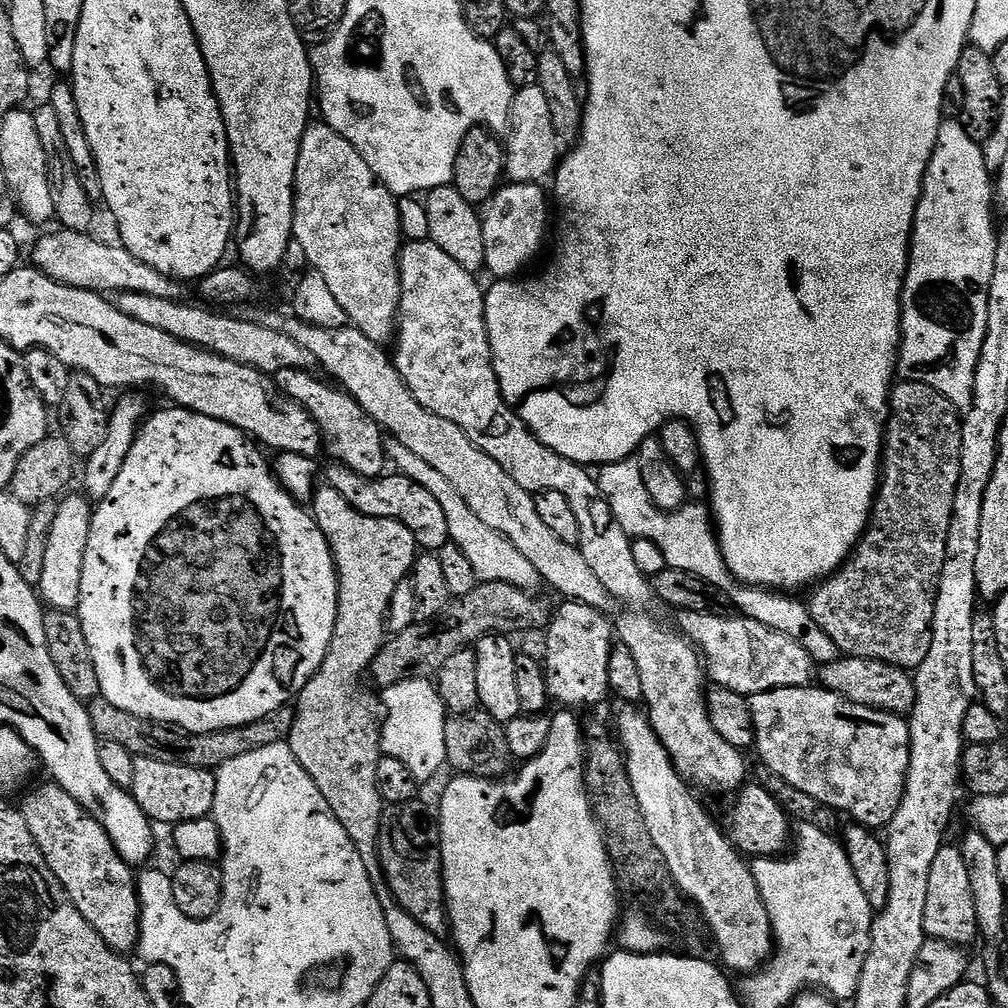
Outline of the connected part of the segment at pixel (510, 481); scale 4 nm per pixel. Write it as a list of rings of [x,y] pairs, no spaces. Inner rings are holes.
[[[289,318],[282,324],[282,330],[294,338],[298,346],[306,346],[306,350],[314,354],[317,365],[321,369],[324,367],[333,376],[331,379],[349,392],[358,406],[362,406],[362,410],[366,410],[366,414],[370,414],[370,418],[374,418],[374,422],[378,422],[391,439],[402,442],[402,446],[418,454],[418,458],[430,462],[438,474],[446,477],[446,482],[450,482],[450,486],[466,498],[466,506],[470,506],[470,510],[474,510],[474,514],[478,514],[490,530],[498,530],[498,534],[522,550],[545,585],[549,584],[554,591],[561,592],[568,602],[594,606],[602,613],[613,607],[614,601],[608,595],[606,586],[598,582],[594,570],[590,570],[586,558],[582,558],[579,547],[561,542],[542,523],[535,495],[522,490],[522,486],[518,486],[518,482],[514,482],[514,478],[510,478],[510,474],[506,474],[506,470],[502,470],[490,454],[478,450],[478,446],[474,446],[474,442],[470,442],[470,438],[466,438],[454,422],[446,422],[446,418],[430,414],[426,406],[419,404],[398,374],[393,357],[389,353],[387,356],[381,345],[370,342],[366,334],[351,326],[330,330]]]

